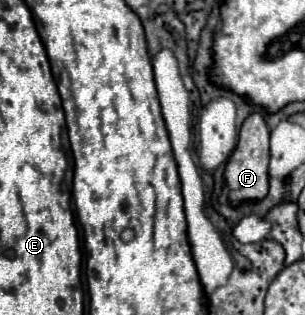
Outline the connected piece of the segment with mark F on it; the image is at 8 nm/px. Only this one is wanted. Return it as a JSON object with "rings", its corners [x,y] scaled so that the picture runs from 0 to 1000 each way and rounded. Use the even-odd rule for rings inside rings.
{"rings":[[[843,356],[816,362],[784,413],[784,451],[764,476],[744,533],[738,533],[738,578],[751,603],[751,635],[764,654],[803,635],[856,635],[875,622],[882,603],[882,400],[869,375]]]}

